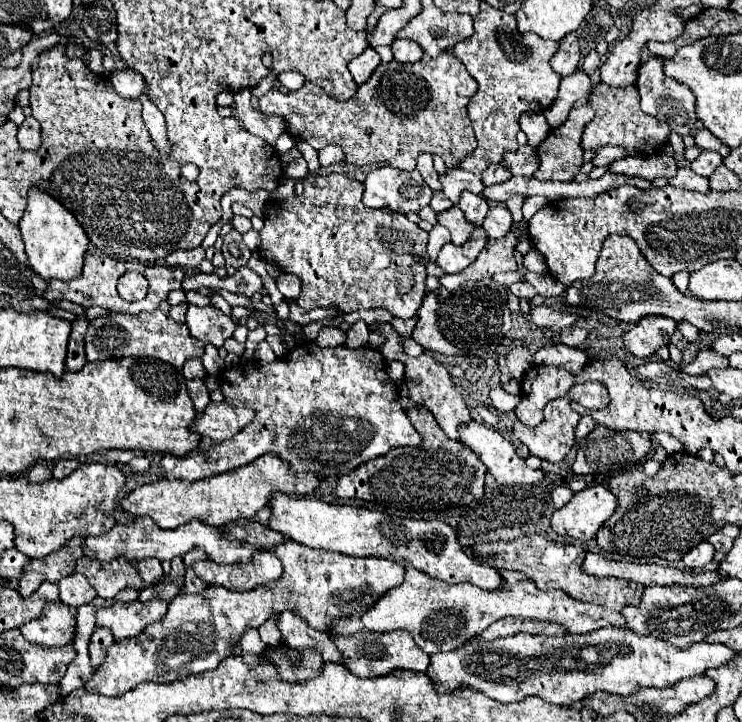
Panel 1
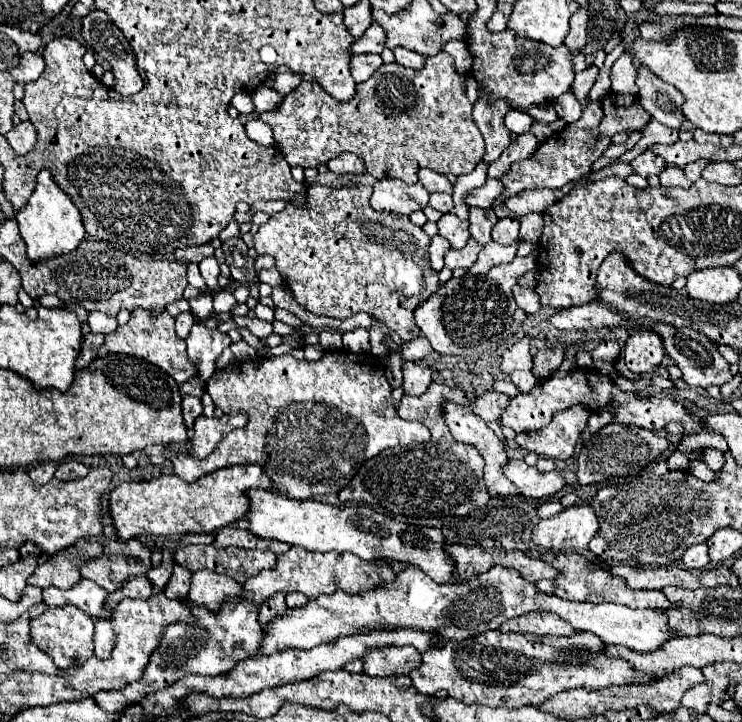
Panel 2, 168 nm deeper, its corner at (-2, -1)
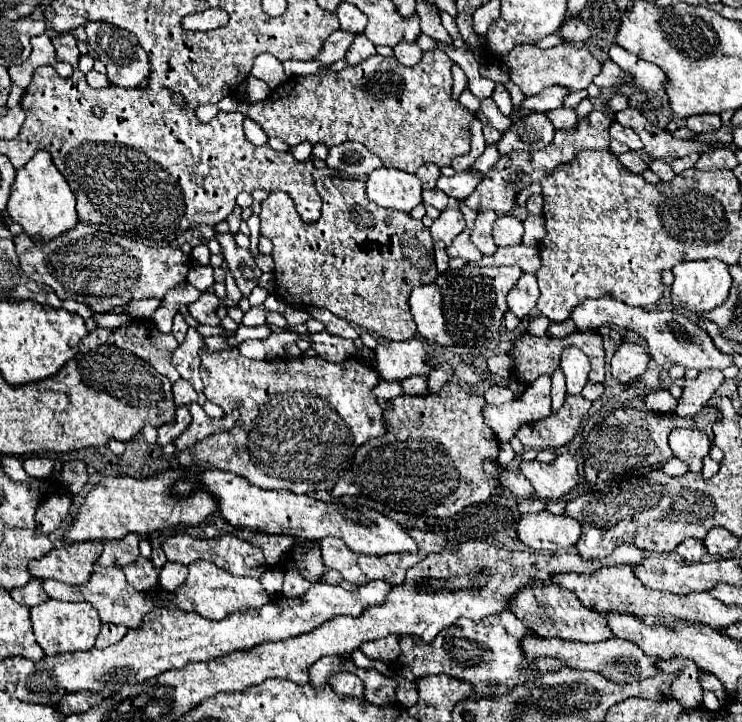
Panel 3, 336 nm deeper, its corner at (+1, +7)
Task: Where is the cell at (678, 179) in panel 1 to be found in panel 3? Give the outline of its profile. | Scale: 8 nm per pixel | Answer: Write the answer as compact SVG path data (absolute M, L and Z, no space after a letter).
M654 160L652 164L650 164L650 170L660 178L660 180L672 180L676 174L672 172L672 168L666 164L666 162L662 162L662 160Z

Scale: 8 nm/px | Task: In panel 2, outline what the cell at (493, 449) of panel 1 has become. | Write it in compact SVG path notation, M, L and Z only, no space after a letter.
M509 458L509 462L503 466L503 472L527 498L549 498L565 486L565 480L559 472L543 474L535 466L531 468L525 464L525 460L517 458Z

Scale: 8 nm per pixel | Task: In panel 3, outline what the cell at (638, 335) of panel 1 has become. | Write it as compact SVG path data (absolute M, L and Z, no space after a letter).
M624 342L618 346L610 362L612 378L620 384L628 384L644 374L648 362L650 362L650 356L644 352L642 346Z

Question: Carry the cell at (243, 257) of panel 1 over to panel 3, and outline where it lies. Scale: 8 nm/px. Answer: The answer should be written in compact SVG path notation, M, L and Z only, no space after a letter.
M216 234L216 238L218 238L218 242L224 250L224 260L228 262L242 296L248 298L252 288L258 286L262 270L256 266L250 250L244 250L244 248L236 246L232 234Z

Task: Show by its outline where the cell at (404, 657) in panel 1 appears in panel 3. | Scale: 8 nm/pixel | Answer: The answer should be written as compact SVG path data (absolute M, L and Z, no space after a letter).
M386 636L380 640L372 640L362 644L360 648L368 658L374 660L382 660L386 664L394 664L396 658L400 656L400 644L398 644L398 636Z

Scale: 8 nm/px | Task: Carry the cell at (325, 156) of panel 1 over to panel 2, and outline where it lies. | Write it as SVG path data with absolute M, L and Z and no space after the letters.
M339 154L327 162L327 168L335 174L347 174L347 172L361 174L361 172L365 172L363 160L359 160L359 156L355 156L355 154Z

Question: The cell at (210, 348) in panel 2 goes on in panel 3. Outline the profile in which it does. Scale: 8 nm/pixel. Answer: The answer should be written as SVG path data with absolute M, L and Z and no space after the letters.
M190 328L186 334L186 340L172 352L174 368L178 370L178 374L184 380L188 380L192 384L192 388L196 392L202 392L202 388L204 388L204 384L200 380L200 372L198 372L198 366L200 366L198 350L202 346L204 346L204 338L194 328Z

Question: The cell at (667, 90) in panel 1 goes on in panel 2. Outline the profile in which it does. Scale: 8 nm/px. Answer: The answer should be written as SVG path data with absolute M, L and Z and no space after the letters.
M647 66L637 68L637 86L639 86L639 102L643 108L661 124L681 130L685 116L683 116L683 94L655 76Z

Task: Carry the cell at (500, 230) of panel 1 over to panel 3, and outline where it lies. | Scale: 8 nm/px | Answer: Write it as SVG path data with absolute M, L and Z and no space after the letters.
M498 216L494 222L494 242L498 246L514 246L522 244L522 222L514 216Z

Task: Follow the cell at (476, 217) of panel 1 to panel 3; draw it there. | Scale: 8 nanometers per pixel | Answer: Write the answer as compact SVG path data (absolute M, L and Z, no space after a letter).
M478 212L478 218L474 222L474 230L472 230L472 242L478 250L482 250L484 254L492 256L498 246L492 240L492 224L496 220L494 212Z

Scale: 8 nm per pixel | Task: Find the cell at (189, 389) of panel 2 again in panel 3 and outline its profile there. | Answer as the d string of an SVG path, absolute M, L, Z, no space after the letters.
M182 378L174 384L172 392L174 392L174 404L176 404L176 406L188 406L190 402L196 402L196 398L198 398L198 394L196 394L196 392L190 388L190 384L186 384L186 380L182 380Z

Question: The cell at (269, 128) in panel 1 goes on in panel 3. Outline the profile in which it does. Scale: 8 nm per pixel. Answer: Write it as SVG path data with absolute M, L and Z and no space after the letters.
M248 117L244 119L243 128L246 138L248 138L254 146L262 146L262 144L268 142L268 136L266 136L266 133L260 128L260 125Z

